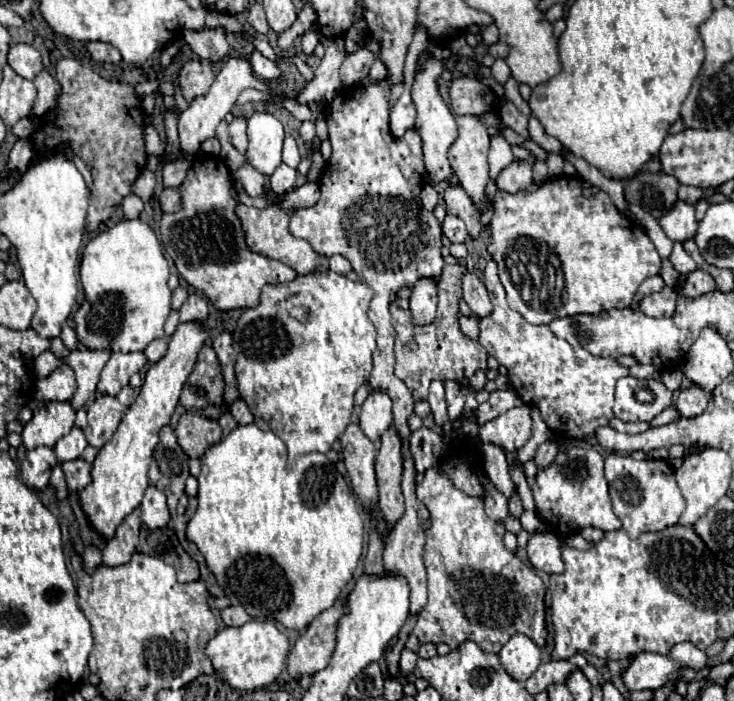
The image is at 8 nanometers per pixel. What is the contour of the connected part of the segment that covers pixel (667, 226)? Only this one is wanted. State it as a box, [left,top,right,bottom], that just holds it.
[658,201,698,243]

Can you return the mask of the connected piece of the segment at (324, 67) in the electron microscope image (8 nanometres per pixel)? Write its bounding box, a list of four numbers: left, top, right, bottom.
[296,37,348,105]

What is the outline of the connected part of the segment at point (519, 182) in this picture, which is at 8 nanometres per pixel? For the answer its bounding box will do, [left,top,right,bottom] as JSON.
[496,147,534,193]

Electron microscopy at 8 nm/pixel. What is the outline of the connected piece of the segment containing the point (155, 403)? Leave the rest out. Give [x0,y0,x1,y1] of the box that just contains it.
[80,323,208,539]

